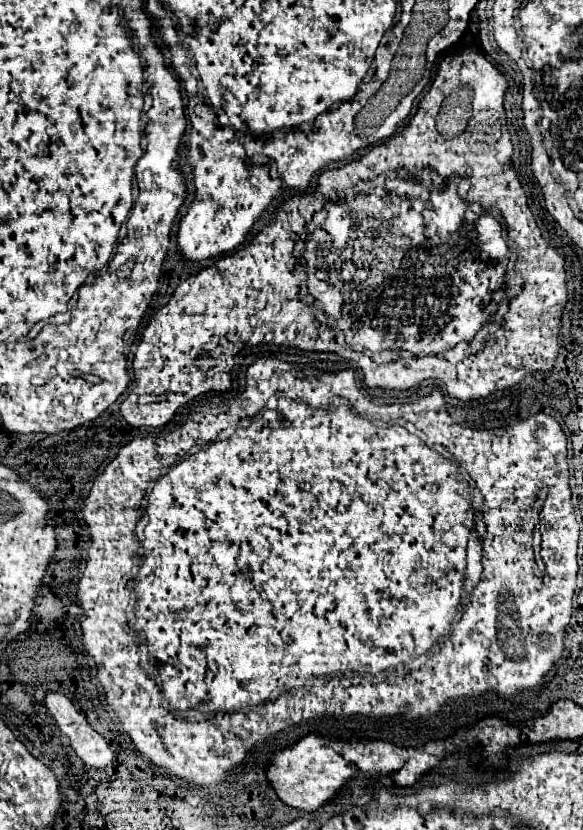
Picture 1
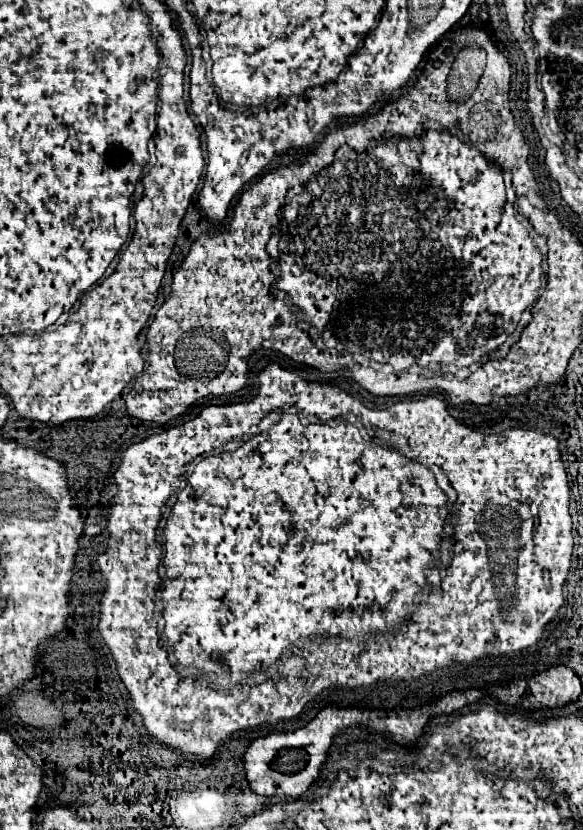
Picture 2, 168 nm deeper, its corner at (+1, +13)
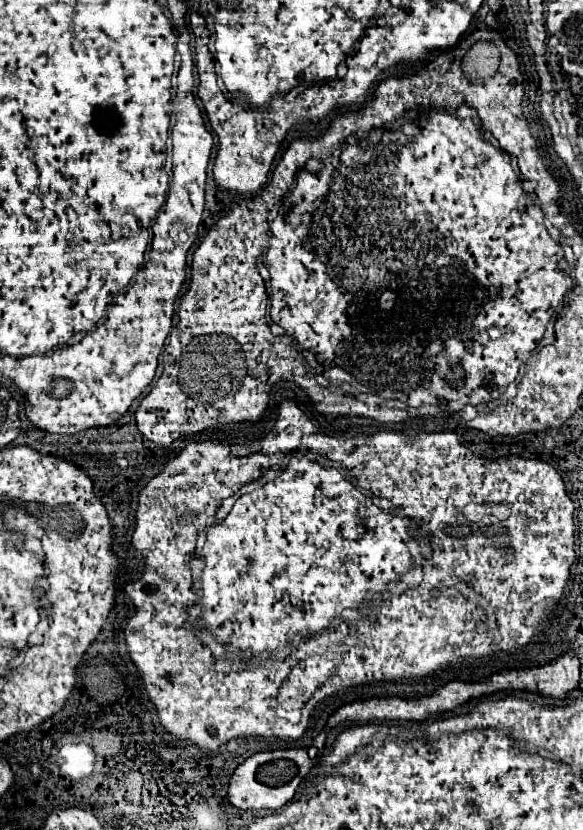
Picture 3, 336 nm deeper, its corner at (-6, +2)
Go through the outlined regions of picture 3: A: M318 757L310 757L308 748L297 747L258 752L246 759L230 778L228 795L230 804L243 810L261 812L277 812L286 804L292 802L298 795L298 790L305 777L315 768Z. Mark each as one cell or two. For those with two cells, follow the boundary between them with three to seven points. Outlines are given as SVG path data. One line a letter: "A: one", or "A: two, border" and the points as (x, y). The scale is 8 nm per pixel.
A: one

